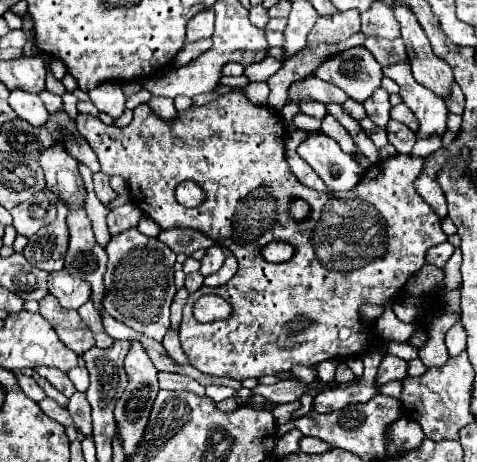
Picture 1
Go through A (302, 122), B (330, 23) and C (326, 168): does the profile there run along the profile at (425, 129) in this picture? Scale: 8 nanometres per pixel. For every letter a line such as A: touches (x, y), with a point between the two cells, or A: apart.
A: apart
B: apart
C: apart

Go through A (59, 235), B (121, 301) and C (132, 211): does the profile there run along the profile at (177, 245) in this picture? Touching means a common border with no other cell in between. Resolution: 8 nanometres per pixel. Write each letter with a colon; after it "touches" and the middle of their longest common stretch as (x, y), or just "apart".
A: apart
B: touches (166, 245)
C: apart

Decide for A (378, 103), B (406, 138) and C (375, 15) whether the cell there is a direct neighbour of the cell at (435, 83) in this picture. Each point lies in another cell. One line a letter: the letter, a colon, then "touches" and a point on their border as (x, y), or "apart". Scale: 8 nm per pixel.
A: apart
B: apart
C: touches (396, 20)

